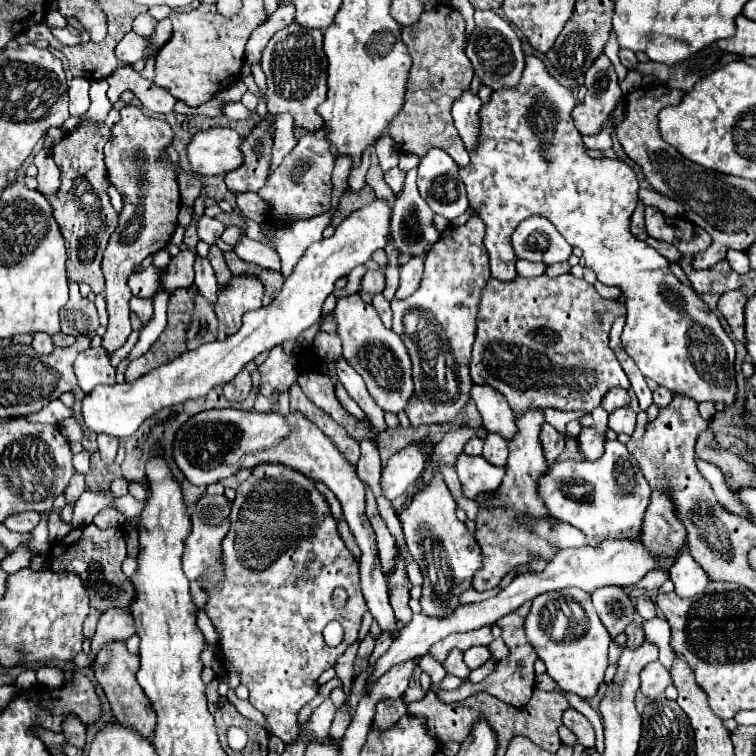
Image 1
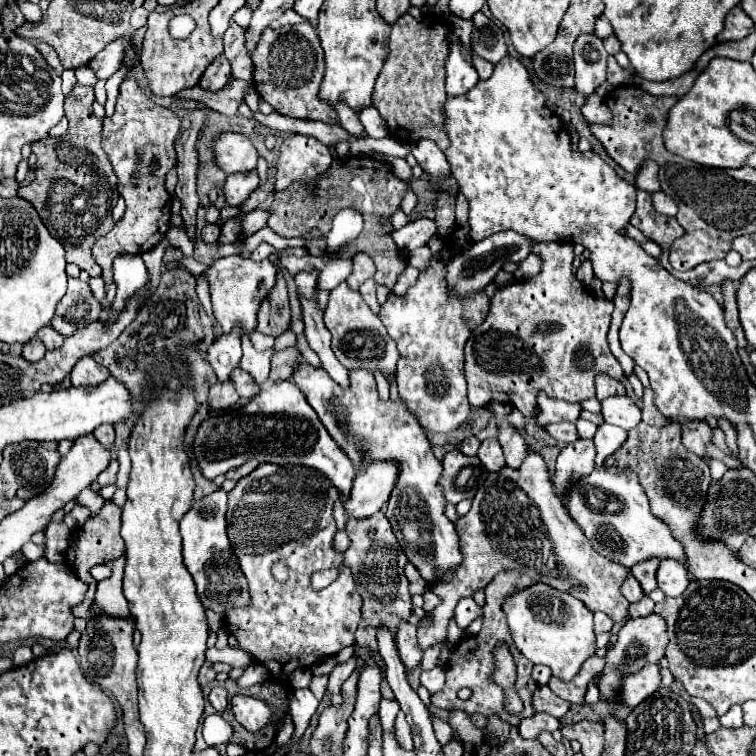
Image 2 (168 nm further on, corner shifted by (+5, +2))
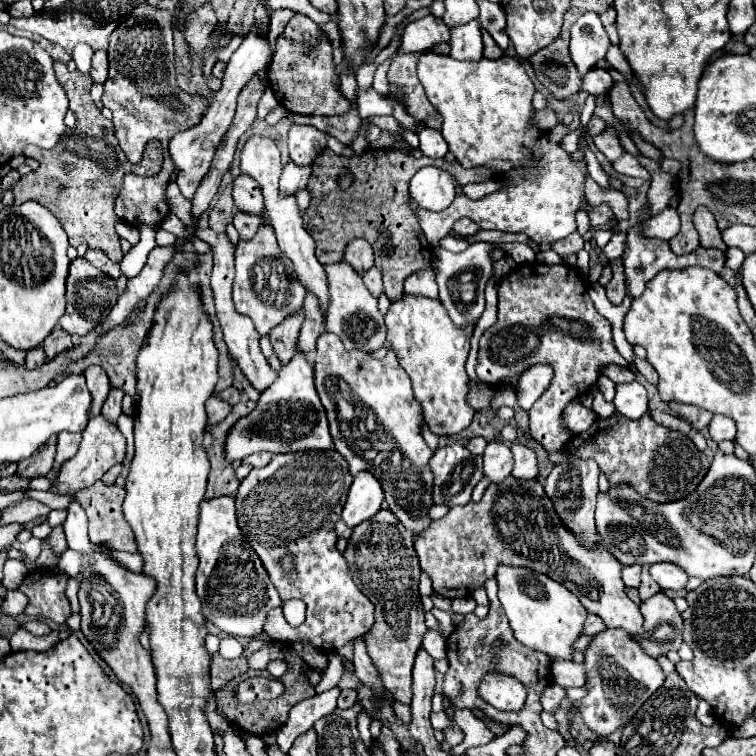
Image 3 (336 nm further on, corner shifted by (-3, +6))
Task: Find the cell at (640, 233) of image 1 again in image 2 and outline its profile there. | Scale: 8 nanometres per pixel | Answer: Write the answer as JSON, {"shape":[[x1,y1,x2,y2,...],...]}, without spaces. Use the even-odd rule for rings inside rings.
{"shape":[[646,160,640,170,636,172,636,186,646,188,648,192,658,192,660,182,658,182,658,164,654,160]]}

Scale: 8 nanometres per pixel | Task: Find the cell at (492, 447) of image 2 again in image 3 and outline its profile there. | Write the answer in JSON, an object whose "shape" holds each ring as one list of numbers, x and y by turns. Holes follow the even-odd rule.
{"shape":[[500,440,488,442,488,446,484,450,484,474,486,474,486,478,490,478,490,482,500,484,510,472,512,472,510,448]]}

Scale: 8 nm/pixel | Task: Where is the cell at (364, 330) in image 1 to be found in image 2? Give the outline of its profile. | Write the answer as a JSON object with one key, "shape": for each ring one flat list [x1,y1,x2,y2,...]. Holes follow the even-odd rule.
{"shape":[[346,282,338,284,328,298,326,314,324,314,326,328,332,334,332,350,342,366,350,368,368,368,368,370,382,370,384,374,396,370,398,350,394,340,390,340,382,320,368,308,362,296,356,290,350,290]]}

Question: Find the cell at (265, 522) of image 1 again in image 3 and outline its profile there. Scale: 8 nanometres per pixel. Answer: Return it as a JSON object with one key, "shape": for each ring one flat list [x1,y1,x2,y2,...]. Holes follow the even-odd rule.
{"shape":[[308,450,308,452,294,452,294,454,276,454,272,456,270,464,264,468,254,468,242,482,236,494,236,514,238,514,238,526,254,552,260,556,274,588,280,594,280,600,292,600,300,598,306,602,306,622,298,628,290,626,282,614,282,606,270,610,270,616,266,618,264,632,272,638,272,642,280,644,312,644,314,648,320,648,322,652,334,652,350,640,356,640,358,636,366,634,374,624,374,604,356,588,348,564,336,548,336,522,340,520,340,512,344,508,348,490,352,484,352,474,348,470,346,460,338,452,320,452,320,450],[284,554,292,554,296,560,296,572,284,574,280,568,280,560]]}

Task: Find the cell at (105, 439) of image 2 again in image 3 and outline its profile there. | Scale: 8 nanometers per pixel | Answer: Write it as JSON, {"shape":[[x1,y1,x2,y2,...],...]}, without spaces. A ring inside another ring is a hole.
{"shape":[[112,388,110,394,108,394,108,398,106,398,106,402,104,402,104,406,102,406,102,416,110,424,116,424,118,418,120,418,120,414,122,414,122,396,124,396,122,390]]}

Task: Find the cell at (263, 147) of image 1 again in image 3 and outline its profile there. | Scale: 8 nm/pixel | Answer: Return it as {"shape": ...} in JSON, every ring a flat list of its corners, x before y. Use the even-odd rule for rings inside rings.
{"shape":[[246,174,236,176,234,186,232,186,232,198,240,212,248,212,248,214,256,214,256,216,262,214,264,198,262,198,262,190,254,178,250,178]]}

